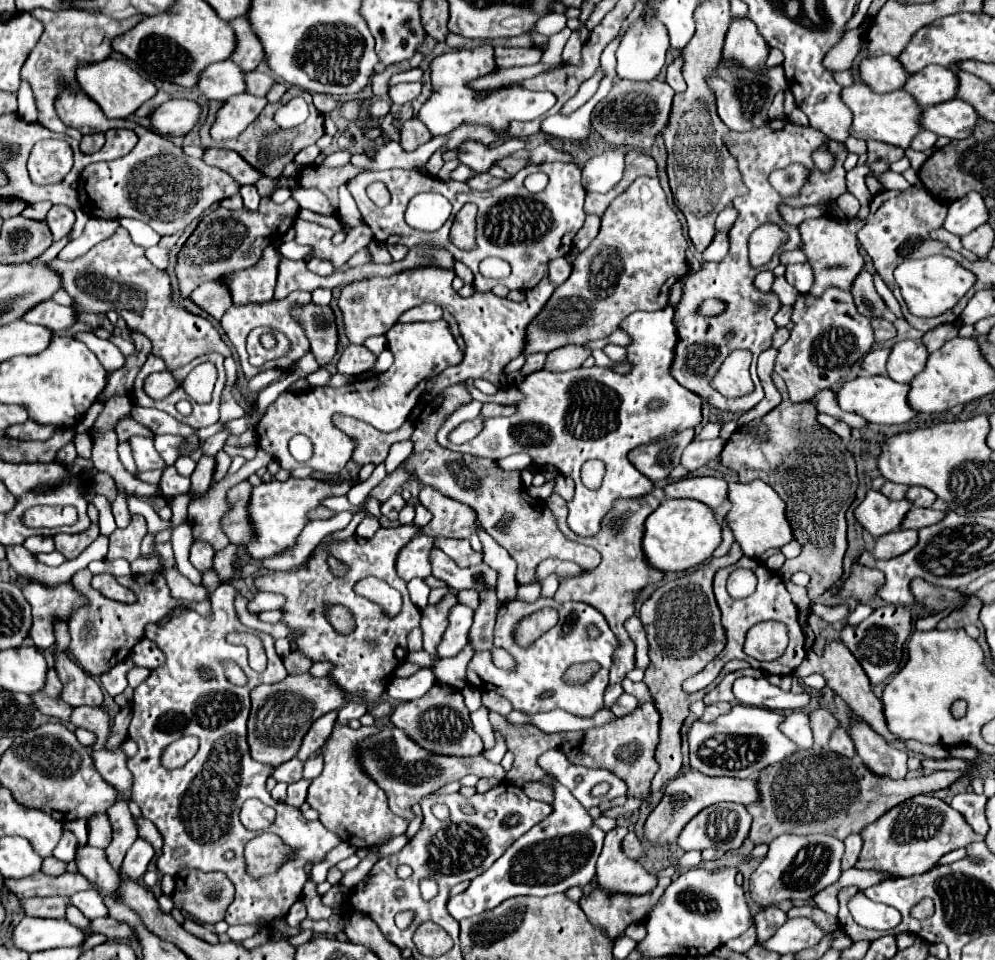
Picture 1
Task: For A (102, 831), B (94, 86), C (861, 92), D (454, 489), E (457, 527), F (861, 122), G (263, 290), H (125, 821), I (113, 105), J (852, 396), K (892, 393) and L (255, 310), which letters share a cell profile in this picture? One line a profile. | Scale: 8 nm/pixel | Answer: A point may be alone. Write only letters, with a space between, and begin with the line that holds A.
A
B I
C F
D
E
G
H
J K
L

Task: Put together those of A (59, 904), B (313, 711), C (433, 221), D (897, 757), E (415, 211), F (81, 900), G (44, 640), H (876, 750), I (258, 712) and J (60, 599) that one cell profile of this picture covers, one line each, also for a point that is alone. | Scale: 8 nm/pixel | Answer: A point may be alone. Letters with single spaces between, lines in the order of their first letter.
A
B I
C E
D H
F
G J

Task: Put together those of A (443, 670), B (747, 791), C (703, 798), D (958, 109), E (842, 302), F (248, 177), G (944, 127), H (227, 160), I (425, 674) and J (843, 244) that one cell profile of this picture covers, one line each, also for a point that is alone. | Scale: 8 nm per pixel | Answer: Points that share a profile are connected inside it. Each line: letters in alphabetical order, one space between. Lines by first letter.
A
B C
D G
E
F H
I
J

